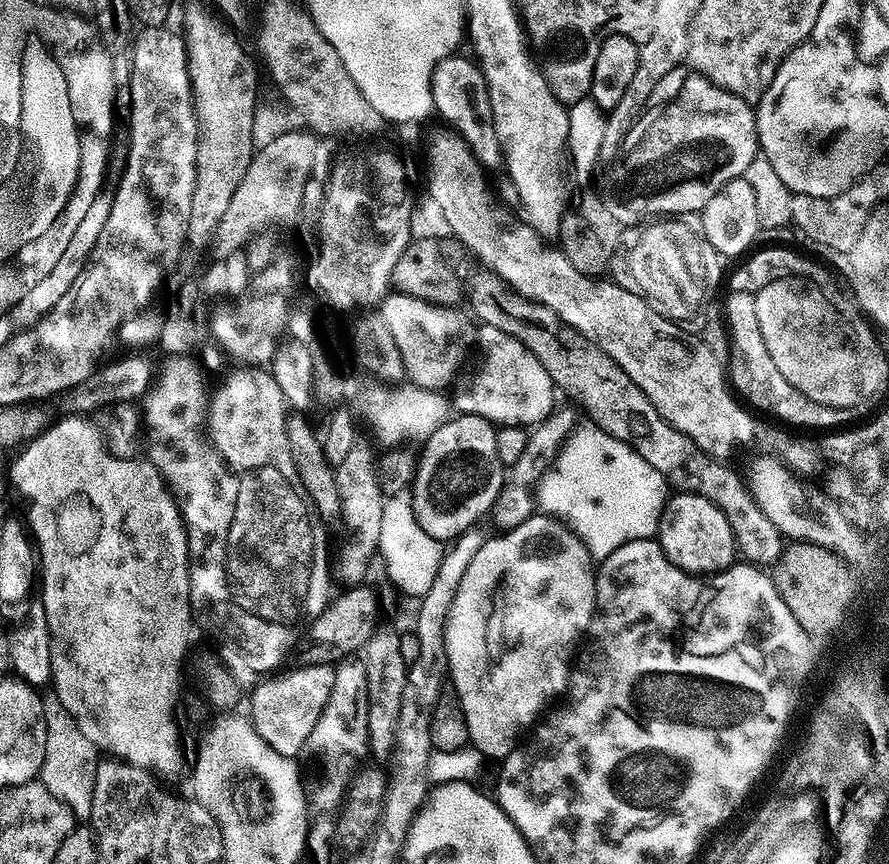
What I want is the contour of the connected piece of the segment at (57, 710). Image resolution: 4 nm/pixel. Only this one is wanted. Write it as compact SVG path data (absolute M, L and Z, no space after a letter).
M59 702L45 703L44 721L46 758L42 758L42 770L38 779L46 786L46 790L50 790L50 794L54 794L54 798L58 798L69 808L77 821L91 821L98 749L94 742L90 742L90 738L86 738L86 734L82 734L82 730L78 730L74 718L70 718L70 714Z

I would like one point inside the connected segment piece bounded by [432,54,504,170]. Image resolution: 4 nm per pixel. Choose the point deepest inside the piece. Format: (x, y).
(458, 94)

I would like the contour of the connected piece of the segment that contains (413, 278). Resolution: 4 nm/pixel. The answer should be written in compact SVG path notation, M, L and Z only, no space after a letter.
M443 235L437 240L432 236L425 240L413 239L402 258L398 258L398 266L394 266L392 287L395 291L431 304L456 306L461 303L459 300L464 296L464 284L460 281L460 267L464 264L466 249L455 236Z

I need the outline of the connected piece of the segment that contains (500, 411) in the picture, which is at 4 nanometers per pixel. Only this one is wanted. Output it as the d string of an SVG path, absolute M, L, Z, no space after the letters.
M480 326L475 329L474 344L477 349L480 347L480 369L472 380L458 385L456 393L451 394L450 400L457 413L481 416L500 426L535 426L553 412L554 385L550 374L546 374L542 362L534 358L518 338L502 334L502 330Z

